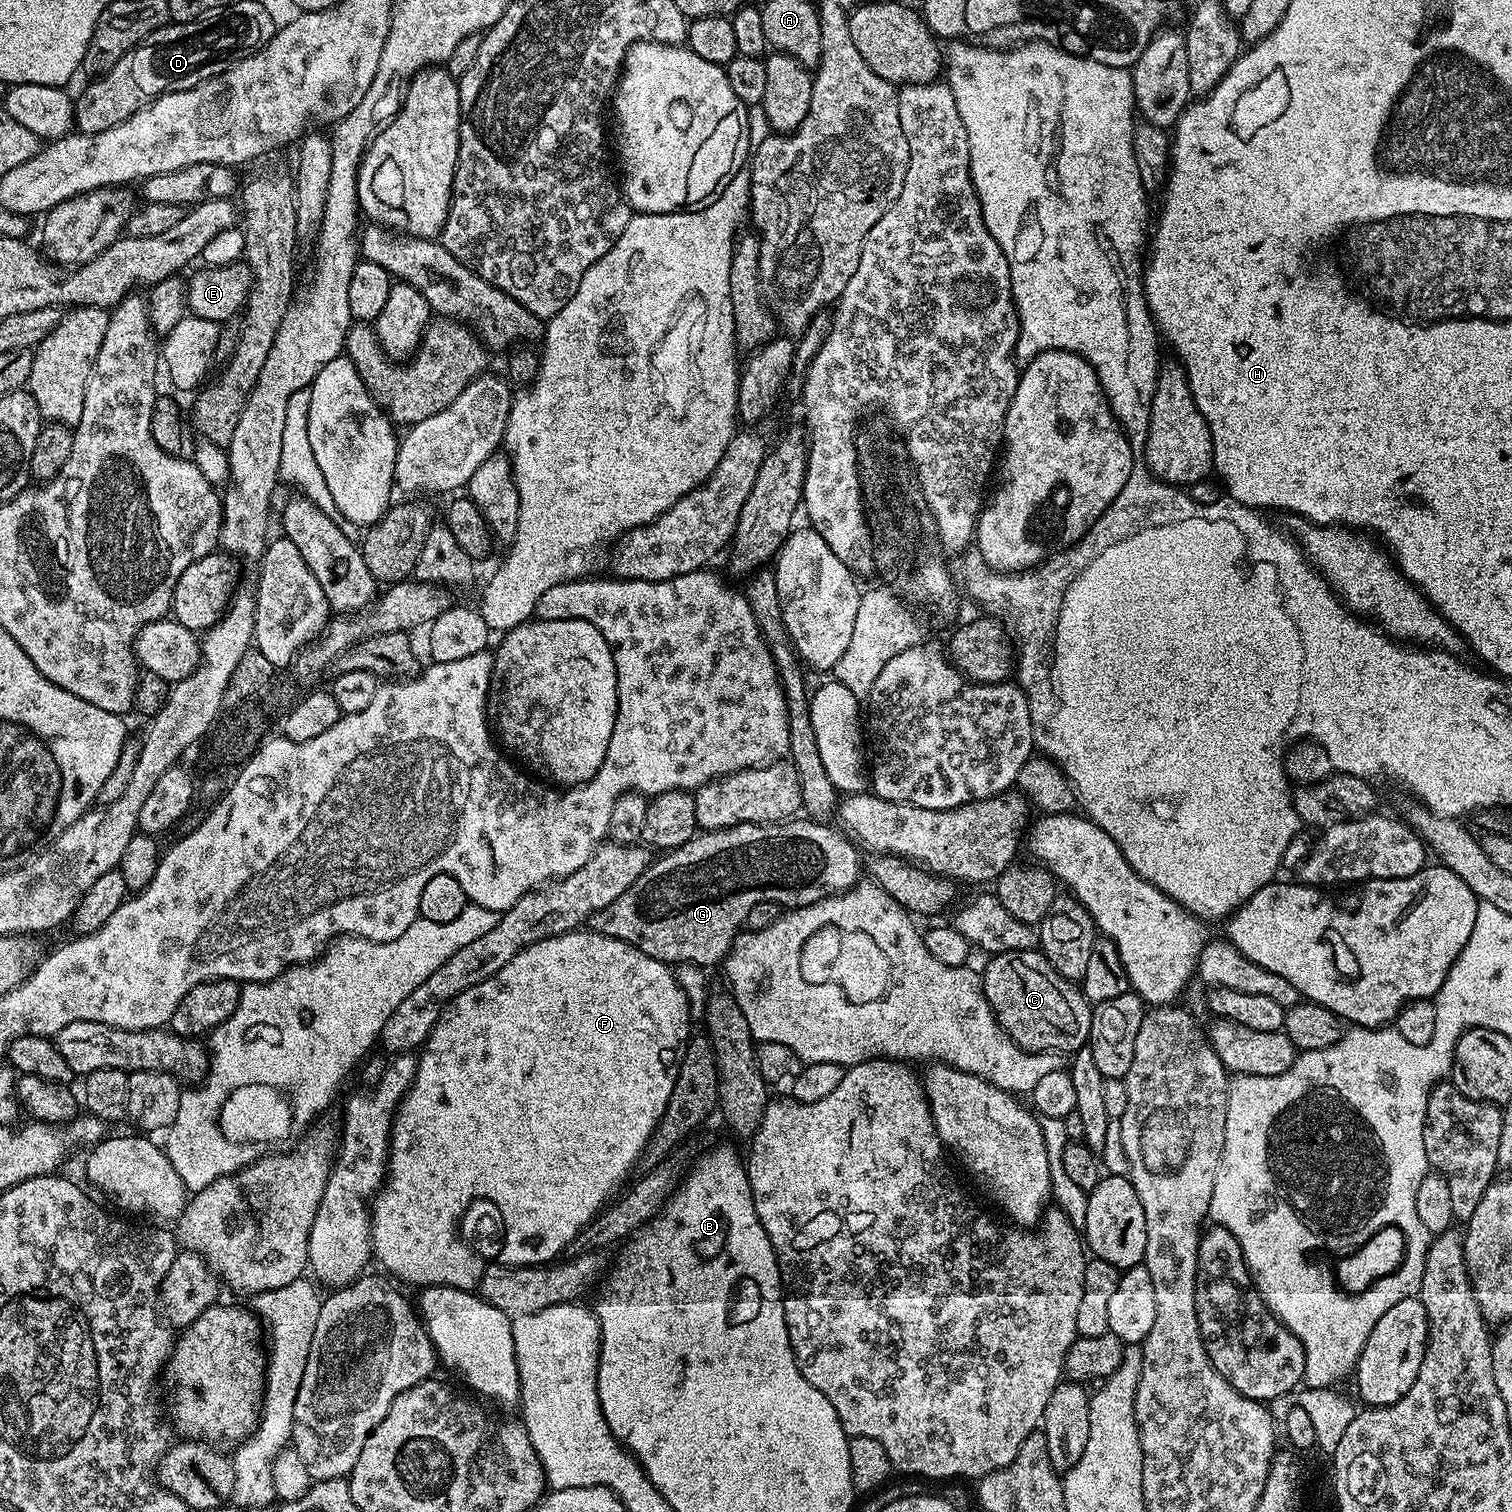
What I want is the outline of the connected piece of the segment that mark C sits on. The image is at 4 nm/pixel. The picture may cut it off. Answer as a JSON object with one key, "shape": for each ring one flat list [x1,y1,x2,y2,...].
{"shape":[[1040,950,1030,952,998,952,982,969,984,992,997,1022,1020,1048,1028,1052,1072,1054,1089,1043,1092,1034,1093,1005,1073,981,1067,980,1054,968]]}

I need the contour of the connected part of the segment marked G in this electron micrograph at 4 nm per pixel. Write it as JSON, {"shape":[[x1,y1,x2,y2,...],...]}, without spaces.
{"shape":[[791,818,780,823,746,823,701,831,682,846,665,851,661,860,653,859,614,902,589,917,587,927,593,932,626,941,649,954,650,958,658,958,669,966,682,963,709,966,719,960,721,963,747,925,744,923,748,915,760,903,768,904,773,900,776,904,785,904,783,907,788,910,805,907,843,892,859,877,856,876,860,872,857,845,847,835,831,832,827,823,811,818,800,819]]}

